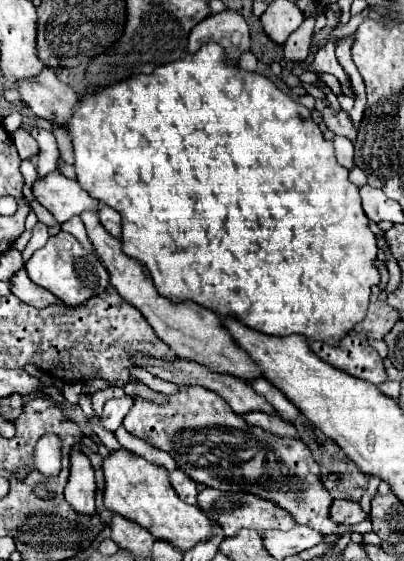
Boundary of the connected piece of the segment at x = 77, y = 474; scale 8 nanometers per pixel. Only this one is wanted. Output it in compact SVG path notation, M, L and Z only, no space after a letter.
M74 447L70 449L70 479L64 489L64 495L66 501L80 513L94 513L94 497L96 497L94 469L88 457Z

